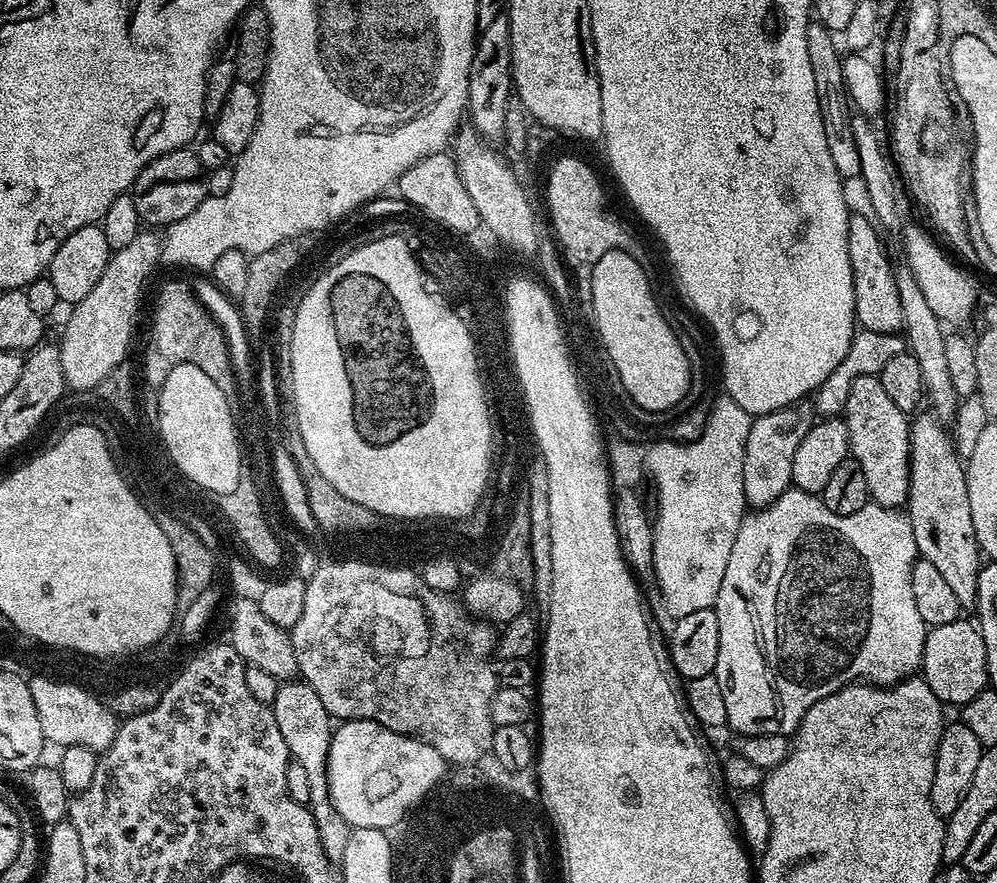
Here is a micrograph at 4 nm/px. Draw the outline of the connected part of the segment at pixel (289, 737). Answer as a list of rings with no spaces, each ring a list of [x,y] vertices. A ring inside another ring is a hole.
[[[300,678],[281,683],[270,707],[278,722],[278,730],[282,730],[289,757],[298,766],[306,769],[307,783],[310,786],[310,807],[318,828],[318,838],[322,840],[322,850],[329,860],[339,862],[346,850],[350,825],[344,821],[342,814],[338,814],[328,793],[328,751],[334,731],[333,717],[329,716],[326,706],[322,706],[322,698],[318,698],[312,687]]]

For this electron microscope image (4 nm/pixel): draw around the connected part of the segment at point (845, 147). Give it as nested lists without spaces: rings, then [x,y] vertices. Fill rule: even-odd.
[[[819,22],[809,23],[808,29],[806,30],[806,47],[810,53],[810,70],[814,70],[814,86],[818,90],[818,106],[822,110],[822,126],[826,130],[826,146],[830,146],[830,158],[834,158],[834,166],[841,178],[859,176],[858,147],[854,142],[854,134],[851,133],[852,116],[850,115],[850,101],[846,95],[844,79],[842,78],[844,61],[842,59],[841,49],[838,47],[838,44],[838,49],[836,49],[836,44],[832,40],[835,40],[833,33],[829,32],[823,24]]]

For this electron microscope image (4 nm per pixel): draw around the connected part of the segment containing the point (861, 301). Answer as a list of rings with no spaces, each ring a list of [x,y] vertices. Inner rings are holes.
[[[852,214],[848,217],[846,250],[850,253],[850,270],[854,282],[856,323],[863,330],[874,330],[880,334],[899,333],[902,325],[894,264],[888,261],[888,252],[880,242],[880,234],[875,227],[877,225],[869,215]]]

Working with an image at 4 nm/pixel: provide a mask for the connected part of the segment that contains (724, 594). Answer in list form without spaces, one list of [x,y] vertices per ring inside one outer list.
[[[795,486],[787,488],[774,503],[767,508],[752,510],[745,515],[738,538],[734,538],[734,550],[730,550],[730,562],[726,562],[726,574],[722,587],[718,589],[715,602],[718,614],[718,662],[714,675],[726,701],[727,727],[743,736],[784,735],[791,737],[802,722],[806,710],[822,698],[834,694],[847,684],[867,682],[877,686],[899,684],[917,675],[924,659],[924,637],[926,626],[918,606],[914,602],[914,590],[910,586],[912,567],[918,559],[914,530],[907,515],[892,506],[870,502],[854,514],[839,516],[834,514],[819,495],[803,492]]]

